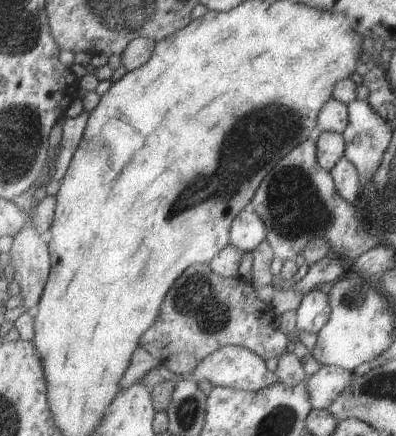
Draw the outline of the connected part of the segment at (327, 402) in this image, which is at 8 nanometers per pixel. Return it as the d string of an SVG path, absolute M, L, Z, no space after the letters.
M322 366L305 380L305 393L309 397L312 410L326 409L335 404L337 395L349 387L353 373L349 370L333 366Z

